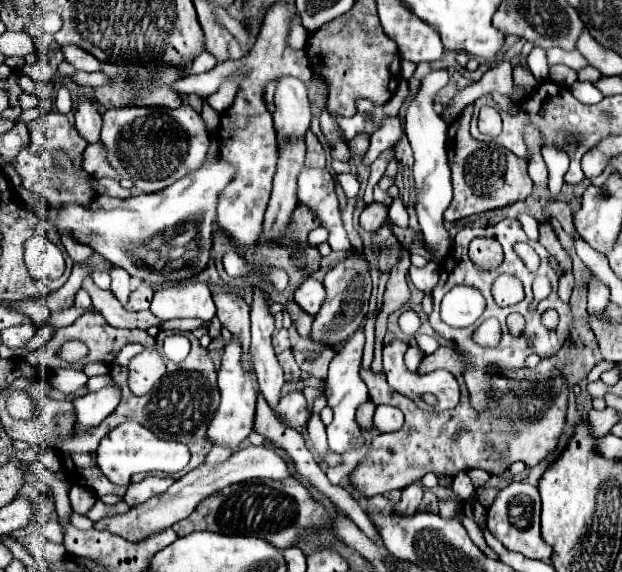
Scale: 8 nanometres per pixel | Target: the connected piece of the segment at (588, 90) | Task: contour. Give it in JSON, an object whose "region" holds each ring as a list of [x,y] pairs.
{"region":[[[575,82],[571,86],[571,92],[577,100],[581,100],[583,104],[597,104],[599,100],[603,100],[603,94],[595,88],[593,82]]]}

